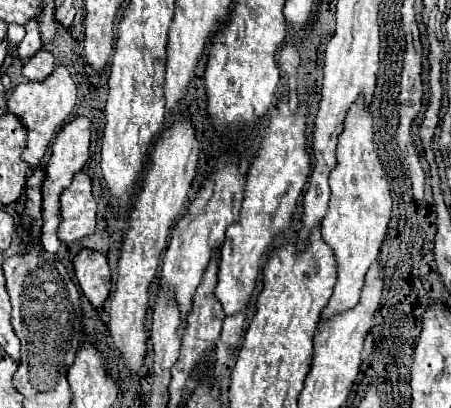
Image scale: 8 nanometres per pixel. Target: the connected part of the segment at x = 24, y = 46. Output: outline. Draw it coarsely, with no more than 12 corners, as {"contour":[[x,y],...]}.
{"contour":[[38,20],[26,22],[26,36],[18,44],[20,60],[42,48]]}

